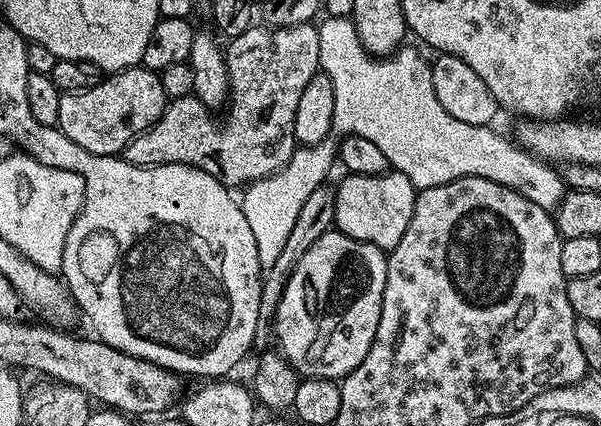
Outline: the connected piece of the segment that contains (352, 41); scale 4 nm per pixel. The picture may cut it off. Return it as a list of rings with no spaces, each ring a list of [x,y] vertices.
[[[326,17],[324,21],[325,23],[317,26],[319,60],[321,70],[331,80],[331,88],[335,88],[333,128],[338,135],[358,134],[371,140],[371,144],[378,146],[383,156],[387,156],[390,167],[407,176],[407,180],[411,180],[418,192],[467,176],[479,176],[519,192],[519,196],[531,200],[531,204],[539,204],[539,208],[556,211],[557,205],[565,199],[567,193],[562,173],[546,161],[534,157],[514,141],[508,142],[503,135],[496,134],[493,128],[463,124],[463,120],[455,120],[455,116],[450,116],[435,97],[428,57],[425,59],[419,51],[405,50],[406,48],[398,48],[388,56],[368,54],[359,40],[352,17]]]

